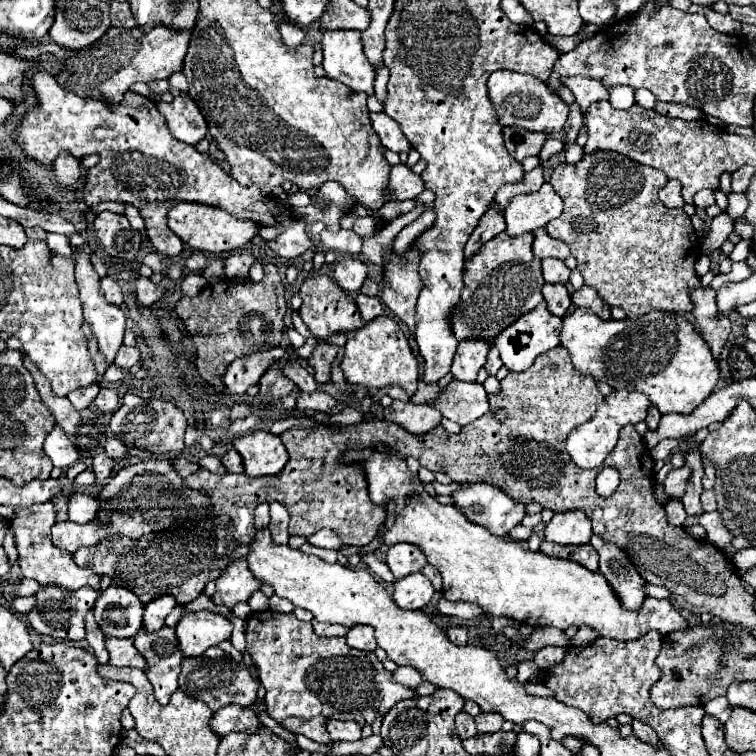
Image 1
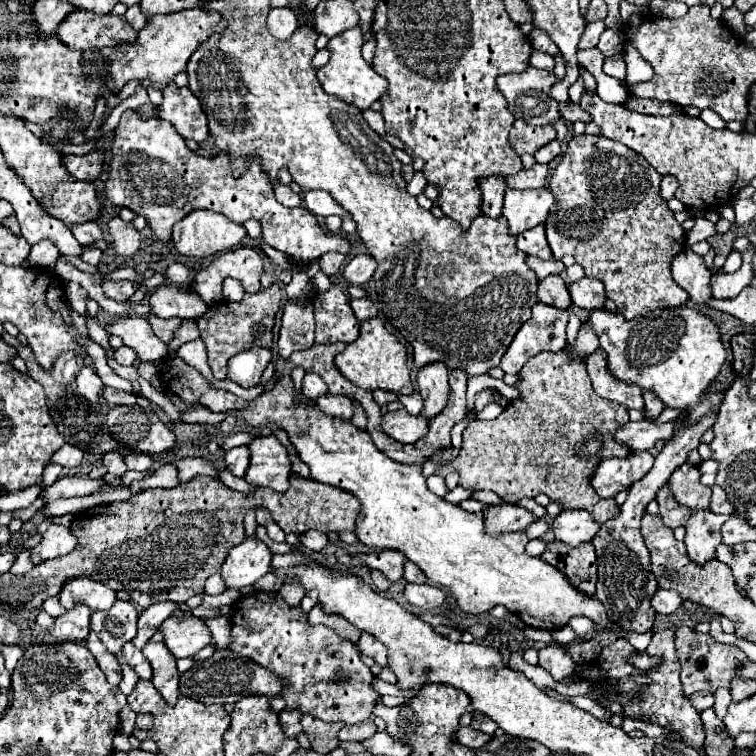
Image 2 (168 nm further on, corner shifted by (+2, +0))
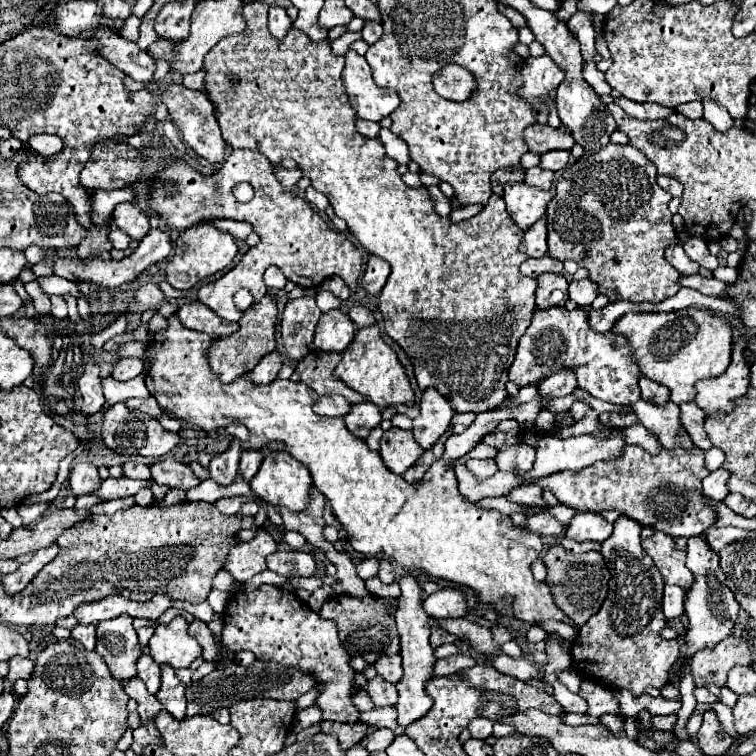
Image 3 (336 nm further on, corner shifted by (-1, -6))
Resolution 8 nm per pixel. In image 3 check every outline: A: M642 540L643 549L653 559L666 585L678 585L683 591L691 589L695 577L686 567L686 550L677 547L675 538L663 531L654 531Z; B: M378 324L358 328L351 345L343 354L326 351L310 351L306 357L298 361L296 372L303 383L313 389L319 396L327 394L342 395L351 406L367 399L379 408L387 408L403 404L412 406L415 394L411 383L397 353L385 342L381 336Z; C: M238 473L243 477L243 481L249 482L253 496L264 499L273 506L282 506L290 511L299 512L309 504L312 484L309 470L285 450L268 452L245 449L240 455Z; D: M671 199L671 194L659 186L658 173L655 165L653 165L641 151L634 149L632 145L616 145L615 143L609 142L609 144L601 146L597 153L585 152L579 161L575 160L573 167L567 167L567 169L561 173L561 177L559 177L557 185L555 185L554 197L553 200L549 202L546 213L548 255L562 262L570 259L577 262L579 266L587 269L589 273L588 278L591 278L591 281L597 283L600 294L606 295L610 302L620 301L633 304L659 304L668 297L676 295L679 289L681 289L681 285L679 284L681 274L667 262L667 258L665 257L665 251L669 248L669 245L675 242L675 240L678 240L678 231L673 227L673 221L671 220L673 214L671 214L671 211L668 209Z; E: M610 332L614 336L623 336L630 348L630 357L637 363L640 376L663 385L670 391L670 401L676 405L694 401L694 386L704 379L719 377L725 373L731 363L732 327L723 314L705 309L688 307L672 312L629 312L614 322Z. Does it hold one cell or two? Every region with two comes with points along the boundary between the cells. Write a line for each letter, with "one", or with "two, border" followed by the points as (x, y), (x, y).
A: one
B: two, border (342, 354), (339, 362), (334, 367), (334, 374), (345, 384), (367, 398)
C: two, border (265, 451), (259, 467), (250, 482)
D: one
E: one

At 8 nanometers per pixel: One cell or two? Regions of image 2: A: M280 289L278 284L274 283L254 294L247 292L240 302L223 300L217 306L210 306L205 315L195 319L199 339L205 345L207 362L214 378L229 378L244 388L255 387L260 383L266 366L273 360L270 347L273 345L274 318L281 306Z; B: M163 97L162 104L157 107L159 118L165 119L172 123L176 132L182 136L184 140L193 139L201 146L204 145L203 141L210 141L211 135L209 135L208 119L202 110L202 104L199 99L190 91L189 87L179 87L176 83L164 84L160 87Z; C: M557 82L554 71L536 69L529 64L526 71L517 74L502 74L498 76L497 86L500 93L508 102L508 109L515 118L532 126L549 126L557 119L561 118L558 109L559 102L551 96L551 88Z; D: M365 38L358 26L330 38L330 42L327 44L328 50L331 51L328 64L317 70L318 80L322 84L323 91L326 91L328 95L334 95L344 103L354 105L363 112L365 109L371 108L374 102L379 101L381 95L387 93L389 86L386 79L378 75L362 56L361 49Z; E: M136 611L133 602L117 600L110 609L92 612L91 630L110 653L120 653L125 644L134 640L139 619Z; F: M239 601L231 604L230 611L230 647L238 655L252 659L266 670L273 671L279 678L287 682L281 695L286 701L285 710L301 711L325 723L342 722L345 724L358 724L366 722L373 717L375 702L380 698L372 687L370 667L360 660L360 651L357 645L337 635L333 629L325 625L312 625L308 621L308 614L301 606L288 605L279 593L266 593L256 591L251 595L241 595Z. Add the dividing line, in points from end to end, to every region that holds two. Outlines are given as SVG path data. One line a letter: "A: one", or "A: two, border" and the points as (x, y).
A: two, border (269, 348), (253, 345), (249, 349), (237, 352), (227, 363), (227, 377)
B: one
C: one
D: one
E: one
F: one

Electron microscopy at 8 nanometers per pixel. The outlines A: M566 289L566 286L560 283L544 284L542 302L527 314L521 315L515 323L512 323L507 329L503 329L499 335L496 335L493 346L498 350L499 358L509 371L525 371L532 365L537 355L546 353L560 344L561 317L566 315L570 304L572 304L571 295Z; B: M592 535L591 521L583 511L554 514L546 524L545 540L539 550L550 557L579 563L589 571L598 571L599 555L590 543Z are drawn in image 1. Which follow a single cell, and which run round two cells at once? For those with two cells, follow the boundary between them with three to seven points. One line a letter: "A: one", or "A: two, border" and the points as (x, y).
A: two, border (542, 300), (550, 312), (560, 317)
B: two, border (545, 540), (559, 544), (582, 544), (589, 542)

